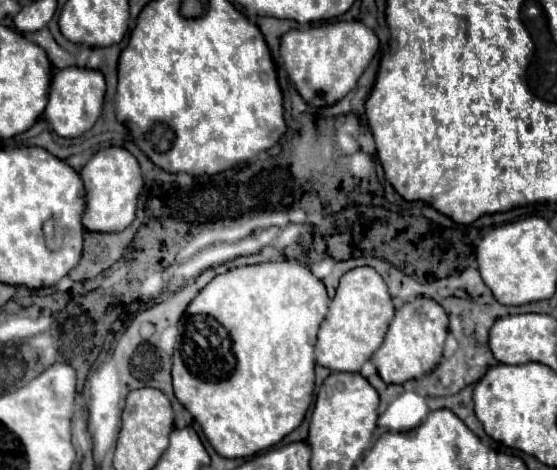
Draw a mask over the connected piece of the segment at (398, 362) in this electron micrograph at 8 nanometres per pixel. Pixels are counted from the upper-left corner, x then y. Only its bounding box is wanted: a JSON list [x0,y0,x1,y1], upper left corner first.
[372,298,448,384]

